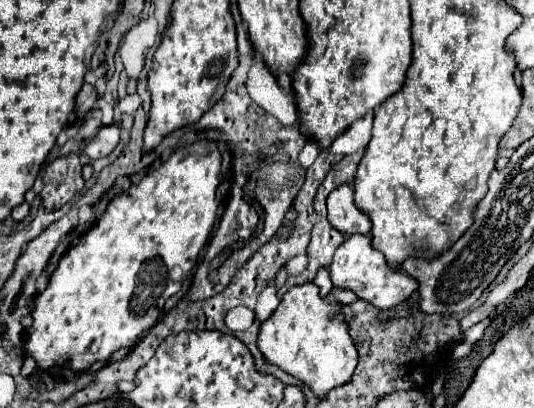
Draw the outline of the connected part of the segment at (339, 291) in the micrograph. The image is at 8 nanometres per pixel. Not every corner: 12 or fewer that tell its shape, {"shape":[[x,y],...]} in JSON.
{"shape":[[331,288],[333,300],[343,304],[357,302],[357,294],[345,288]]}

